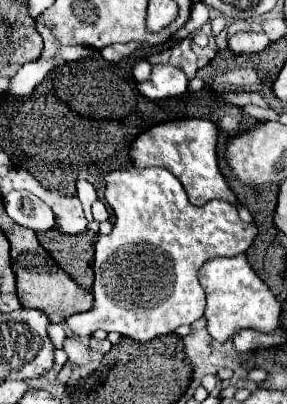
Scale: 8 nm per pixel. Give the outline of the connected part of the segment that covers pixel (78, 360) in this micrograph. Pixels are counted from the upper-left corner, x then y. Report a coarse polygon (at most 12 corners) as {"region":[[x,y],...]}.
{"region":[[76,335],[64,339],[62,349],[78,367],[90,363],[90,349]]}

